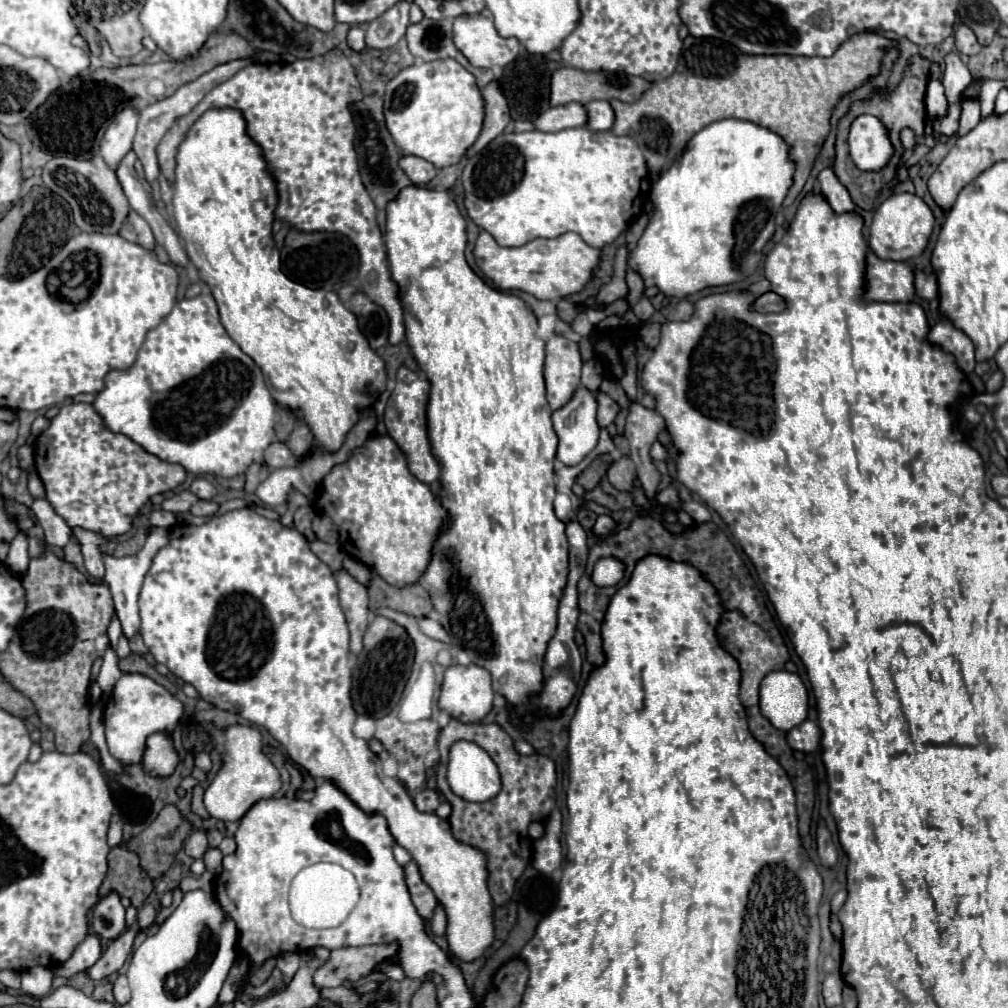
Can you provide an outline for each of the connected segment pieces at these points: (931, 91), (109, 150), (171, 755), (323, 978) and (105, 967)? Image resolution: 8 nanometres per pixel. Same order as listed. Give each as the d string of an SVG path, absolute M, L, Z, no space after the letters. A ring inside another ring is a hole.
M930 79L928 91L926 91L926 111L928 111L928 121L936 121L948 113L946 97L944 97L944 87L938 79Z
M126 107L120 113L116 113L116 117L112 119L110 127L104 133L100 155L112 171L116 171L120 167L120 161L126 157L126 153L132 151L136 121L138 115L132 111L132 107Z
M166 731L150 735L140 765L152 777L170 777L178 765L178 753L172 735Z
M380 943L380 945L366 945L366 947L336 949L330 953L330 959L328 959L334 963L320 965L320 971L316 973L316 983L320 987L344 985L344 981L348 981L348 979L350 979L350 983L356 983L358 979L362 979L362 975L366 977L378 965L378 953L380 953L380 963L384 963L386 959L390 959L392 955L398 953L398 945ZM362 959L364 959L364 967L362 967ZM324 967L332 967L332 969L326 969L330 973L322 973Z
M130 929L130 931L122 933L118 939L114 939L114 941L108 945L108 949L104 951L104 955L98 959L98 963L94 963L92 967L86 969L86 975L88 975L90 979L98 981L98 979L104 979L104 977L108 977L110 973L118 971L118 969L124 965L126 957L130 955L132 943L134 943L139 931L140 929L137 931Z

